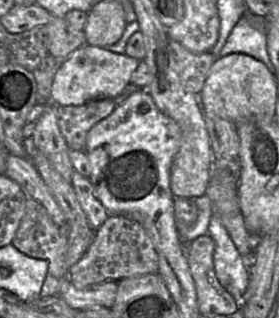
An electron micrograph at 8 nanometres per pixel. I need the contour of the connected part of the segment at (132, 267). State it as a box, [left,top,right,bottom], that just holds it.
[69,215,158,289]

